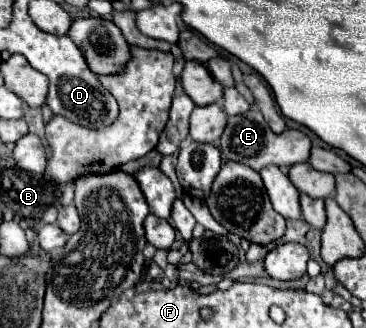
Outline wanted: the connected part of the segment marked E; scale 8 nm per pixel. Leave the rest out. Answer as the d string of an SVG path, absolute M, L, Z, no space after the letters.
M250 108L246 114L238 114L238 116L228 118L226 130L220 138L220 148L228 160L246 164L254 170L262 170L270 164L284 168L284 166L294 166L298 162L308 162L312 142L300 130L284 130L282 134L274 134L270 130L270 126L264 122L262 114L256 108Z

